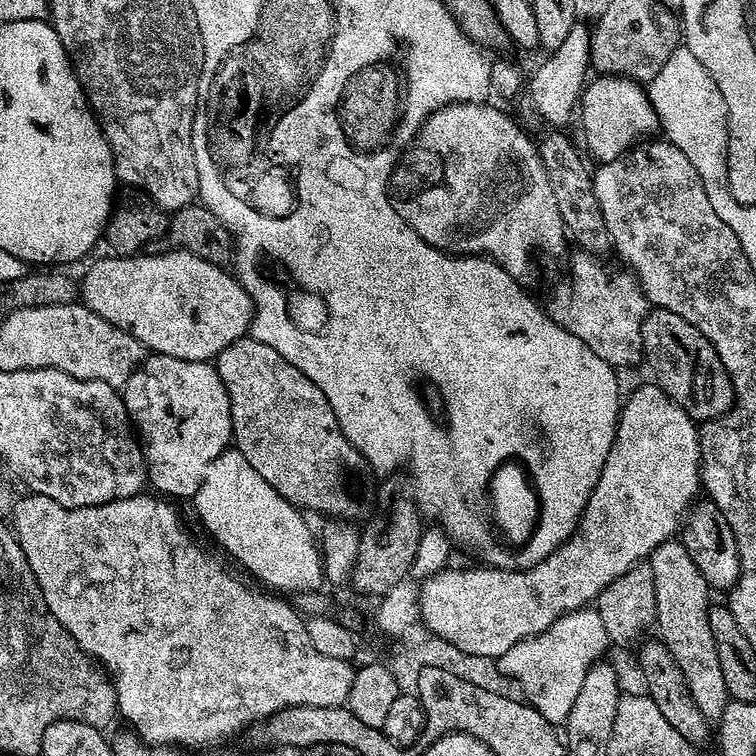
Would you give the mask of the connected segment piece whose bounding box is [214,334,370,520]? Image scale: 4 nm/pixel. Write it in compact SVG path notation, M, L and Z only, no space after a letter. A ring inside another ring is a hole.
M251 334L234 341L230 346L226 346L226 350L217 354L214 367L218 378L222 378L228 396L232 400L230 402L232 439L234 447L240 451L242 458L246 458L246 462L250 462L250 466L254 466L254 470L258 470L258 474L262 474L262 478L266 478L266 482L270 482L270 486L274 486L274 490L278 490L278 494L282 494L282 498L286 498L297 508L307 510L309 513L311 513L310 511L321 512L322 515L328 516L324 518L337 516L340 520L358 519L364 512L364 496L360 493L360 483L370 476L368 463L363 454L342 434L342 430L338 426L338 418L334 418L334 410L330 410L330 402L326 402L326 394L322 394L322 390L318 390L318 386L314 382L310 382L310 378L306 378L303 368L295 368L290 362L286 362L286 358L282 358L282 354L278 354L278 350L266 346L266 342L258 342Z

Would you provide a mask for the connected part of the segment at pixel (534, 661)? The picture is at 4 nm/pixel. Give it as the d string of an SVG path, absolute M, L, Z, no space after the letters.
M585 606L577 612L567 612L542 634L510 646L510 650L495 661L494 668L502 676L515 681L519 691L524 691L523 699L538 710L542 718L560 726L567 721L586 674L603 657L600 655L607 648L610 648L610 641L606 626L602 626L602 618L596 613L595 607Z

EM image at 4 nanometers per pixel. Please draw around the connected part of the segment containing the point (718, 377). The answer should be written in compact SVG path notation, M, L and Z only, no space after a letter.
M653 307L644 319L642 326L642 338L644 342L644 360L652 367L655 383L660 385L662 391L667 394L686 414L690 414L693 420L703 422L717 420L732 409L736 402L736 391L730 382L730 374L726 374L726 366L722 366L722 358L714 350L714 346L700 333L686 318L674 314L665 308Z

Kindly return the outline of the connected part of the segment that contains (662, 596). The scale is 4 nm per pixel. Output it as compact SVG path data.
M676 538L655 548L650 563L654 570L655 627L660 628L658 639L670 654L674 654L674 662L678 662L678 670L682 670L682 678L686 678L690 698L694 698L698 710L702 710L706 717L718 718L726 710L730 697L722 678L722 666L718 663L714 634L710 634L710 589L706 578L702 578L702 570L694 566L694 558L690 558L686 546Z

